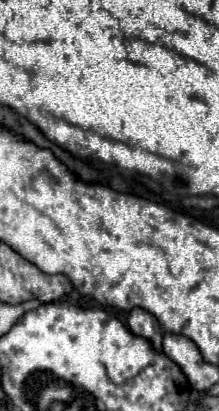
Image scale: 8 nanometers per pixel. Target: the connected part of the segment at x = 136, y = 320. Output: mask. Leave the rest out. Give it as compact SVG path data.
M140 307L132 309L128 313L128 327L132 333L146 337L156 351L162 351L162 327L152 313L148 313Z

